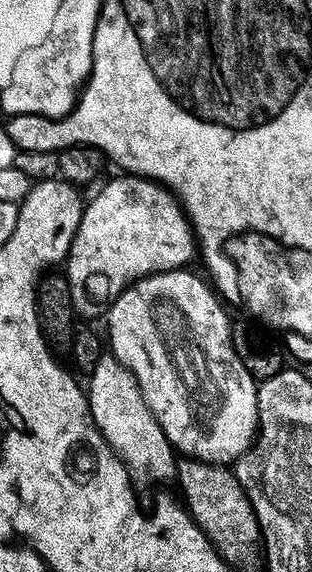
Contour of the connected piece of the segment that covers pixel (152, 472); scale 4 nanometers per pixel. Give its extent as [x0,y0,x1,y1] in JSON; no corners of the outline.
[88,355,179,482]

